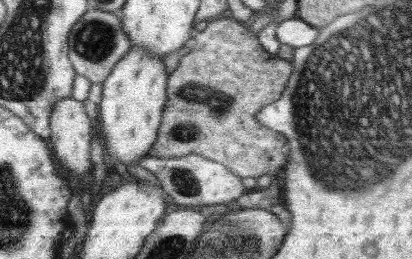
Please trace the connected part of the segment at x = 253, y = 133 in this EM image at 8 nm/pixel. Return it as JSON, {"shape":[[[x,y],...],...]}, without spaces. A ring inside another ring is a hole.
{"shape":[[[224,16],[208,20],[207,27],[201,32],[196,32],[193,40],[193,50],[181,57],[177,68],[168,74],[167,102],[159,134],[155,138],[155,144],[149,148],[147,156],[171,158],[195,153],[219,162],[241,178],[274,175],[285,166],[289,157],[286,150],[287,137],[263,126],[255,114],[281,96],[293,72],[292,62],[281,59],[281,55],[276,51],[266,50],[261,46],[258,35],[250,32],[247,25]],[[197,92],[209,92],[207,100],[195,98]]]}

